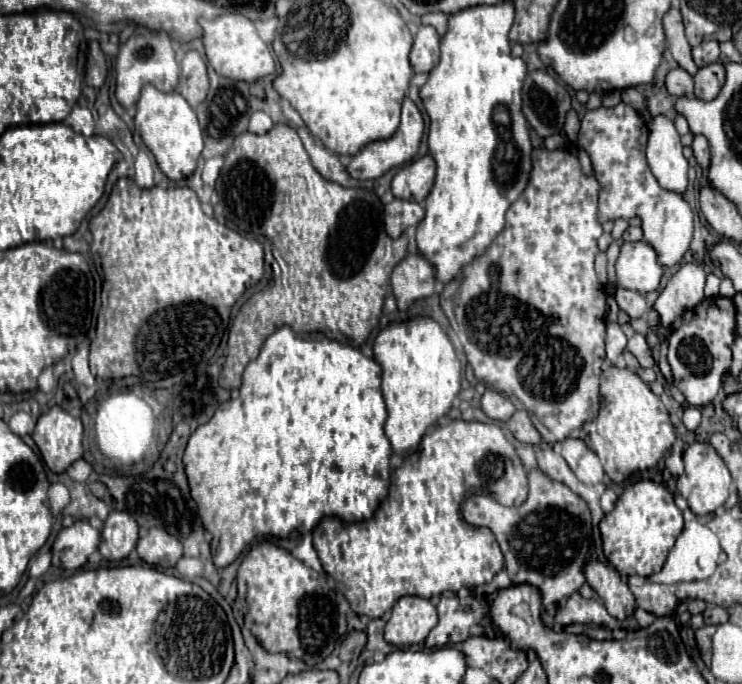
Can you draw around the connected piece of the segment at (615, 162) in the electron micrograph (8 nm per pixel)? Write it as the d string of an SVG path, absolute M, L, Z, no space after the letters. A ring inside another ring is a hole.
M618 103L612 109L598 107L594 111L586 111L578 135L578 143L590 155L596 179L602 185L598 221L606 223L618 217L640 217L644 241L658 251L658 261L664 267L672 267L690 247L694 213L680 193L660 187L656 177L650 173L646 163L646 139L646 121L634 107L626 103Z

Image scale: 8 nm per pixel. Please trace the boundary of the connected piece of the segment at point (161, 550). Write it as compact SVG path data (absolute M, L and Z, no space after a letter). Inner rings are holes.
M156 527L150 529L148 535L138 541L136 551L138 551L140 559L144 559L148 565L160 567L160 569L176 567L178 559L184 553L182 543L176 537L172 537L164 529L156 529Z

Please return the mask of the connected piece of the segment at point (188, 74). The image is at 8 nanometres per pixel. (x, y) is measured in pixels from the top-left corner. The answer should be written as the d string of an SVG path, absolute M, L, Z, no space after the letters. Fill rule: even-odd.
M188 51L180 63L184 77L184 97L192 107L198 107L208 95L208 73L206 63L198 51Z

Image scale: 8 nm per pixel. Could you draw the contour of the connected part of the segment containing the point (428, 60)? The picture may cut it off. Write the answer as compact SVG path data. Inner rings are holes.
M422 25L414 37L414 45L410 53L410 63L414 73L432 71L438 59L440 59L440 35L436 33L434 27Z

